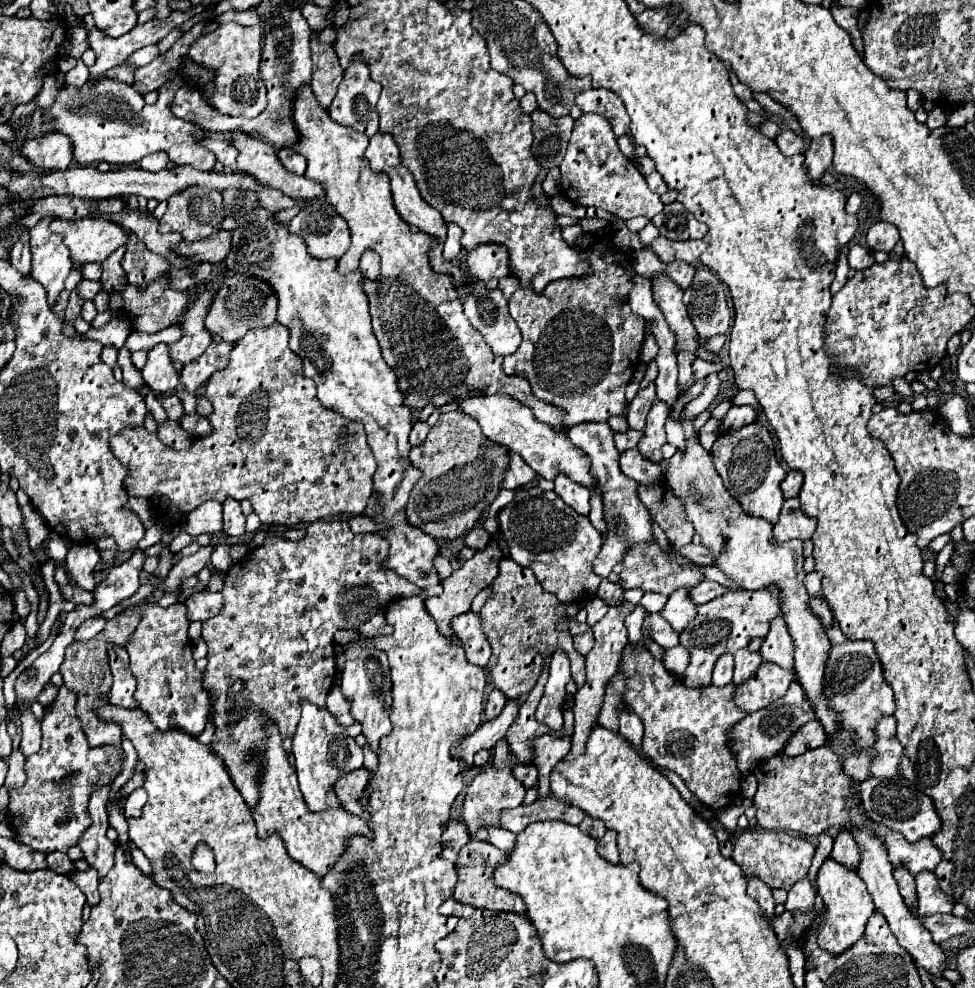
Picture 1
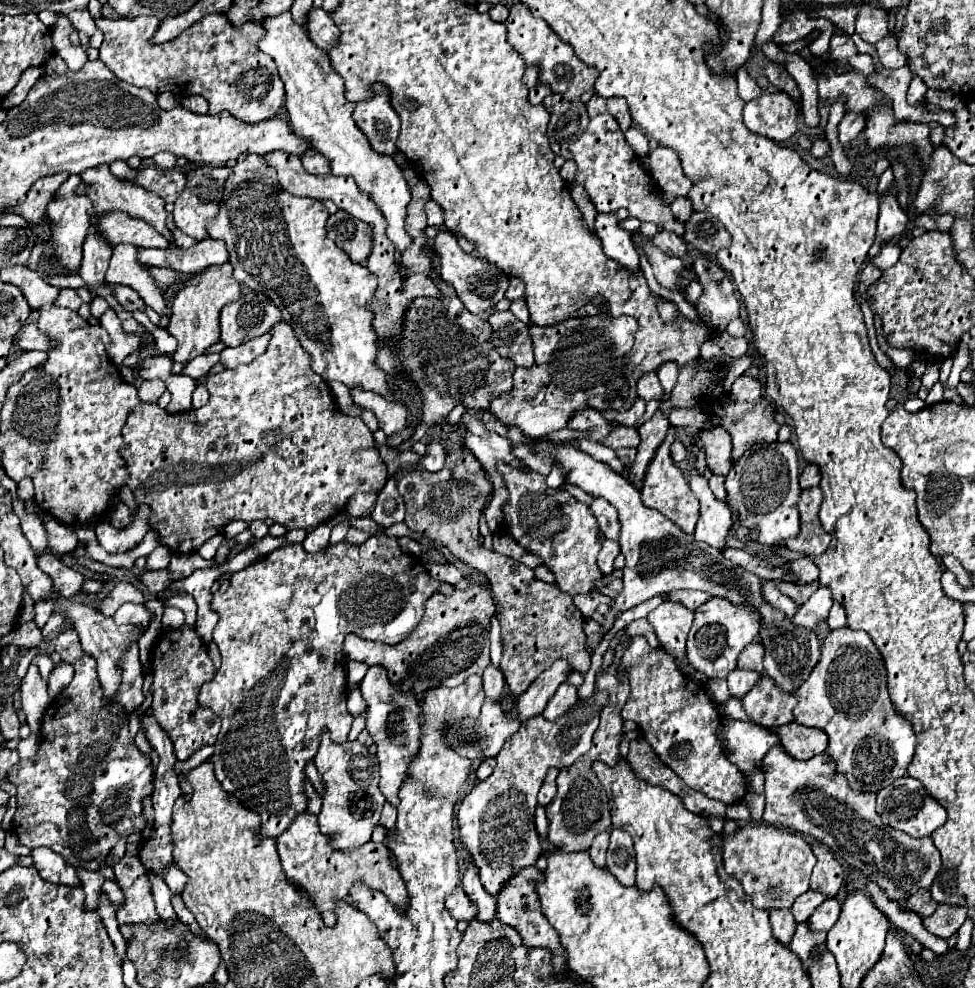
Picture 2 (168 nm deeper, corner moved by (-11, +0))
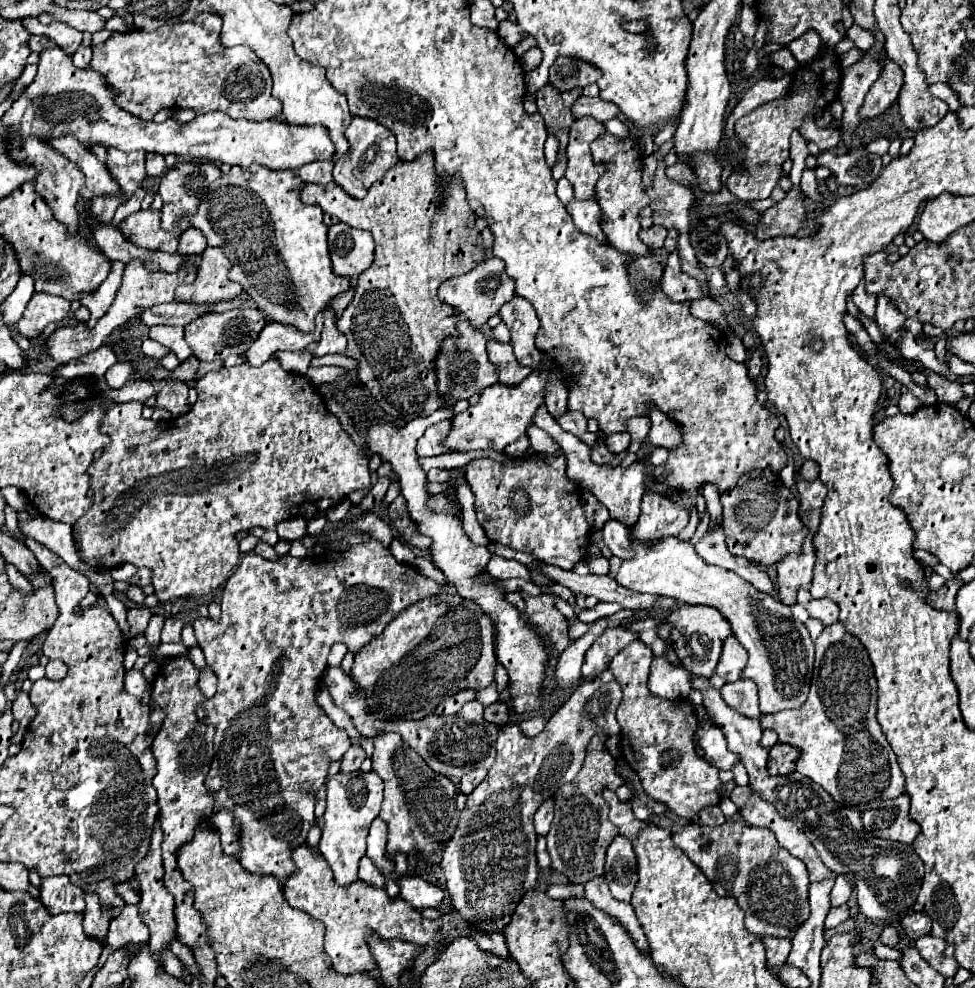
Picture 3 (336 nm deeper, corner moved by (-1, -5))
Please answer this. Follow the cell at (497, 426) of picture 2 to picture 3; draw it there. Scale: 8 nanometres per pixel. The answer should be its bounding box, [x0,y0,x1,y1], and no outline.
[504,436,530,457]

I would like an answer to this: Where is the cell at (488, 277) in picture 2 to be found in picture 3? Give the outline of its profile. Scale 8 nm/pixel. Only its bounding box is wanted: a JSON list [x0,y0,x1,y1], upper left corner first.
[438,258,514,328]

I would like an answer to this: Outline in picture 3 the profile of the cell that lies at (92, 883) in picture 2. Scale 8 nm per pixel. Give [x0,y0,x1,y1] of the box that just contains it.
[84,892,108,940]

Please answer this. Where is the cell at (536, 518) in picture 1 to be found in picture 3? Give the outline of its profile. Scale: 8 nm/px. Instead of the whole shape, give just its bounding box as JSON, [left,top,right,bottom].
[466,454,590,570]

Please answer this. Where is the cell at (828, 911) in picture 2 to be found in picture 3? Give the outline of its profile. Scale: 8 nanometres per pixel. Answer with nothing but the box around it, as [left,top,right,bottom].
[824,904,848,928]

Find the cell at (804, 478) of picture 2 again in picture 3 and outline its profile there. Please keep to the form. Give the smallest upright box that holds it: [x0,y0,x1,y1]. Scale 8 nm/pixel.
[798,460,818,482]

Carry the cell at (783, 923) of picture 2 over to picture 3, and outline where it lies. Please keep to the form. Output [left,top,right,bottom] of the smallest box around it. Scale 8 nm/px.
[762,938,790,972]

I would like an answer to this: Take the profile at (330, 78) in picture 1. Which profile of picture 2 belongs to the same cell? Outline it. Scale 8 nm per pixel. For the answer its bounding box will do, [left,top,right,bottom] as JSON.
[306,7,338,51]

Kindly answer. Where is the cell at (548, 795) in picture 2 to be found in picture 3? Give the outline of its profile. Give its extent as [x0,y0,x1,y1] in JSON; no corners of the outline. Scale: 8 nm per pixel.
[534,798,554,836]

